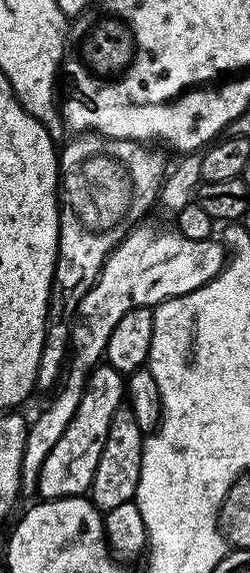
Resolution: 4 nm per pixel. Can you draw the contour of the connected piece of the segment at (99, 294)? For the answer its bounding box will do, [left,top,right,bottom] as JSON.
[21,223,225,494]

